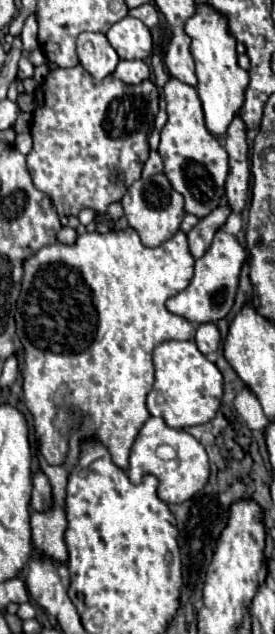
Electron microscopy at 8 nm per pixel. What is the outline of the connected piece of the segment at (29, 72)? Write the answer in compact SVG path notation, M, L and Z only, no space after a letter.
M22 56L18 62L17 76L20 80L33 77L35 67L31 64L27 57Z

